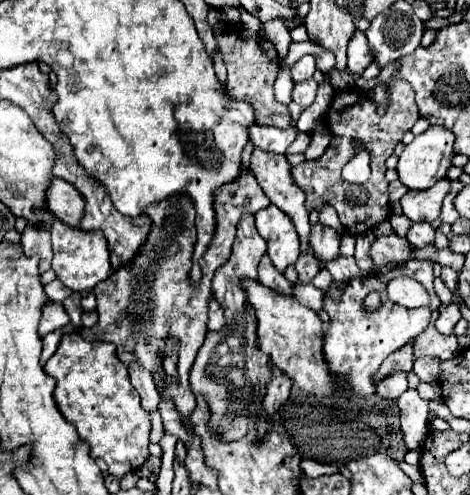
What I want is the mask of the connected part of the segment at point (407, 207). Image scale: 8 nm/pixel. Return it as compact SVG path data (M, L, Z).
M438 181L436 185L432 185L430 189L424 191L408 191L402 199L400 199L400 207L402 213L410 219L410 221L436 221L440 217L440 209L442 209L442 199L450 189L450 181Z

